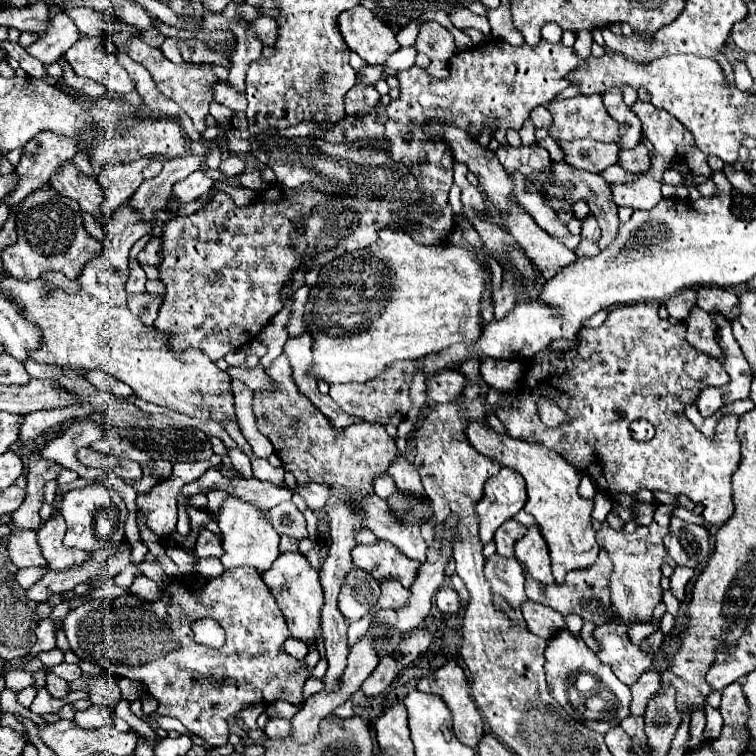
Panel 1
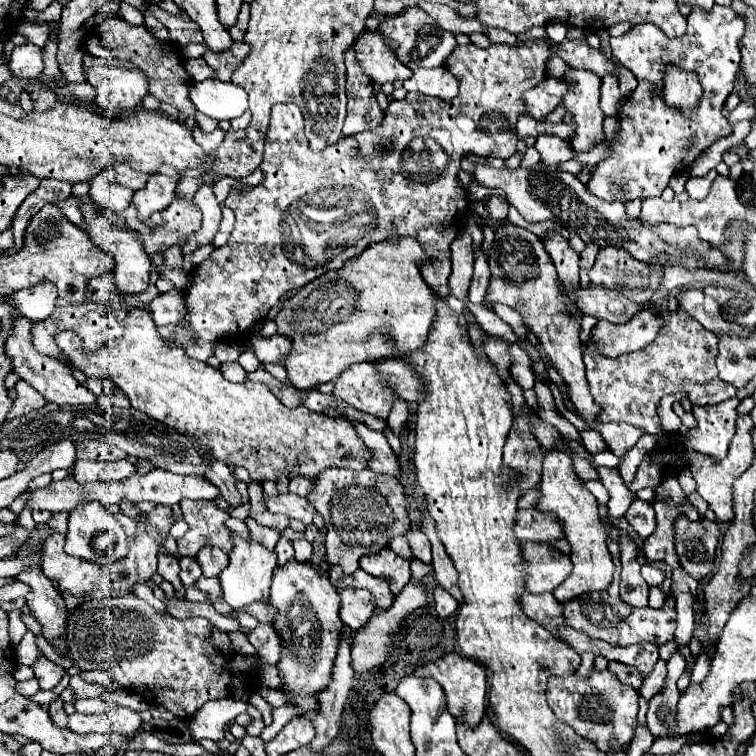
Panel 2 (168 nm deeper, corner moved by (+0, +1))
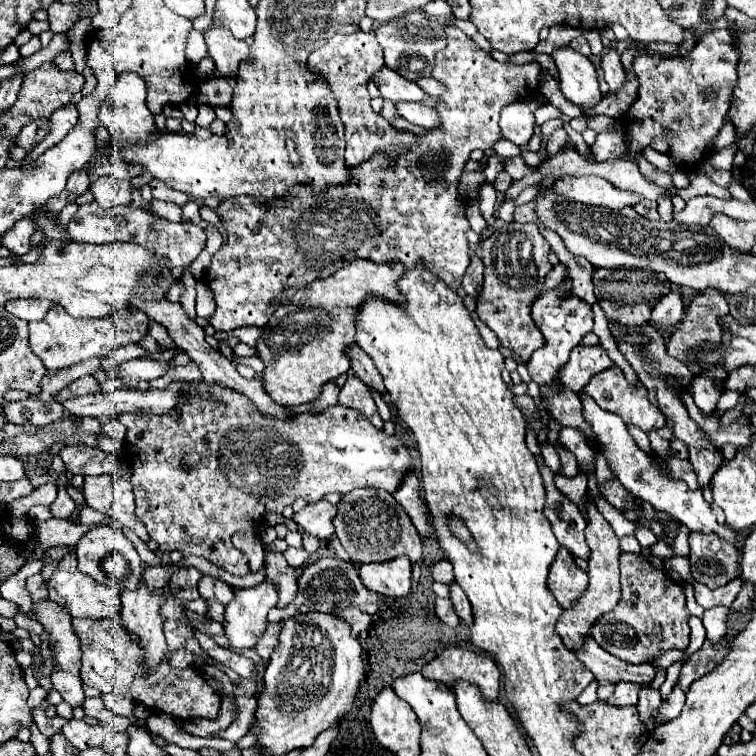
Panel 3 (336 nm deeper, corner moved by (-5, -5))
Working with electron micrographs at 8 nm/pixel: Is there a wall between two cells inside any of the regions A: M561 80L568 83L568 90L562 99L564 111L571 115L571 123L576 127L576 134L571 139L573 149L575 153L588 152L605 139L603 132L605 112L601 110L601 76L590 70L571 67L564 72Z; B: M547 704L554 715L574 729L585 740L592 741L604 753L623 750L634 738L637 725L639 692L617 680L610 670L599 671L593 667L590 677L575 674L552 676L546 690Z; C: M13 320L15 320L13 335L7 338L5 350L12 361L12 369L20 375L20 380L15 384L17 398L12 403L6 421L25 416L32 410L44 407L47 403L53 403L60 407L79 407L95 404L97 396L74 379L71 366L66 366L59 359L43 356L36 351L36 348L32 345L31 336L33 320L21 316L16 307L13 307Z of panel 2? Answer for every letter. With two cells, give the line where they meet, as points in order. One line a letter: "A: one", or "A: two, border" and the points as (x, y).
A: one
B: one
C: two, border (20, 379), (25, 379), (47, 402)

